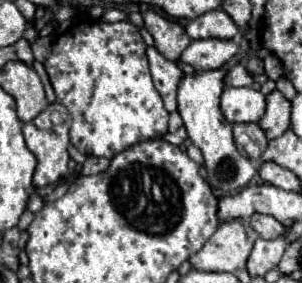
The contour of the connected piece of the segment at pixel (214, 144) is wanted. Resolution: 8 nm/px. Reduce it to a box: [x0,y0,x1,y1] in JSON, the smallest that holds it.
[177,69,255,193]

